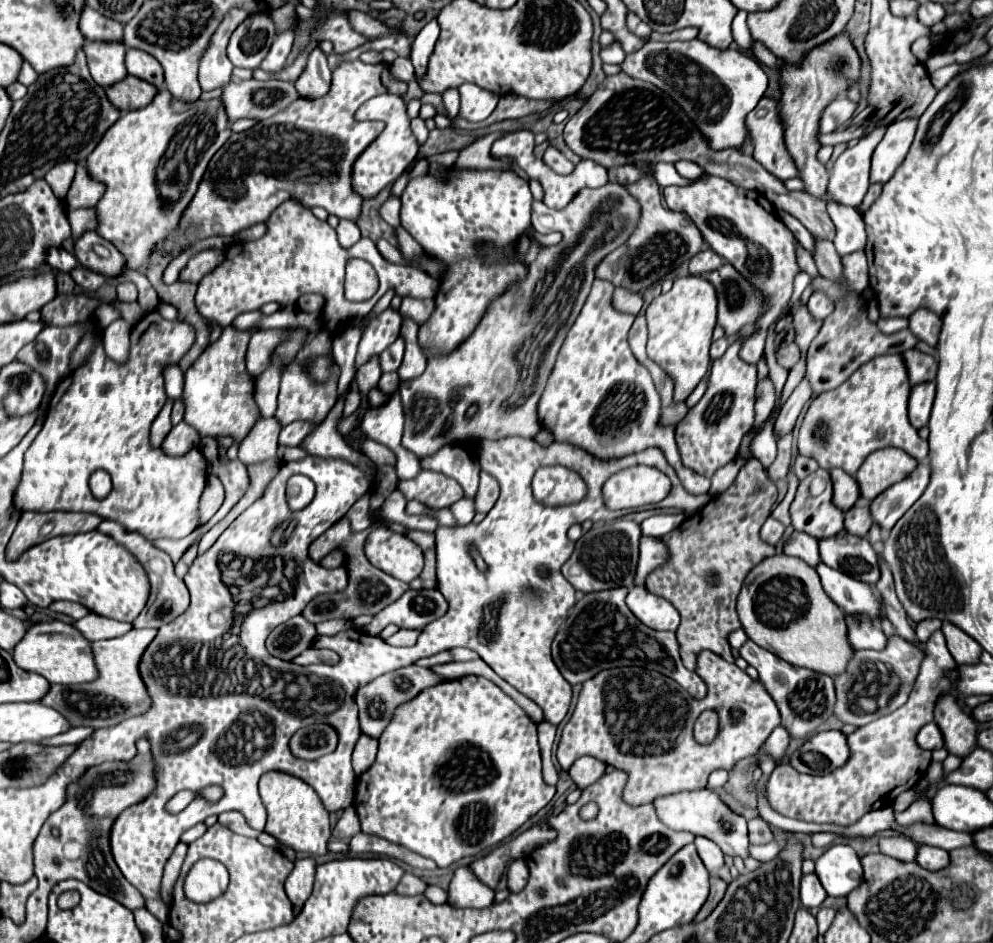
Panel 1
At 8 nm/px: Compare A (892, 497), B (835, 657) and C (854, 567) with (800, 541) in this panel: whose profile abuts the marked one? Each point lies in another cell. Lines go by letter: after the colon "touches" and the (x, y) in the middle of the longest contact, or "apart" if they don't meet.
A: apart
B: touches (800, 559)
C: touches (818, 550)

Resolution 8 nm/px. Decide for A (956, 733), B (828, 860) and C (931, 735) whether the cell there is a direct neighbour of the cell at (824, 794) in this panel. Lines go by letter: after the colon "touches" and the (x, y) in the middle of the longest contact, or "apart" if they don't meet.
A: touches (936, 703)
B: apart
C: touches (916, 736)

